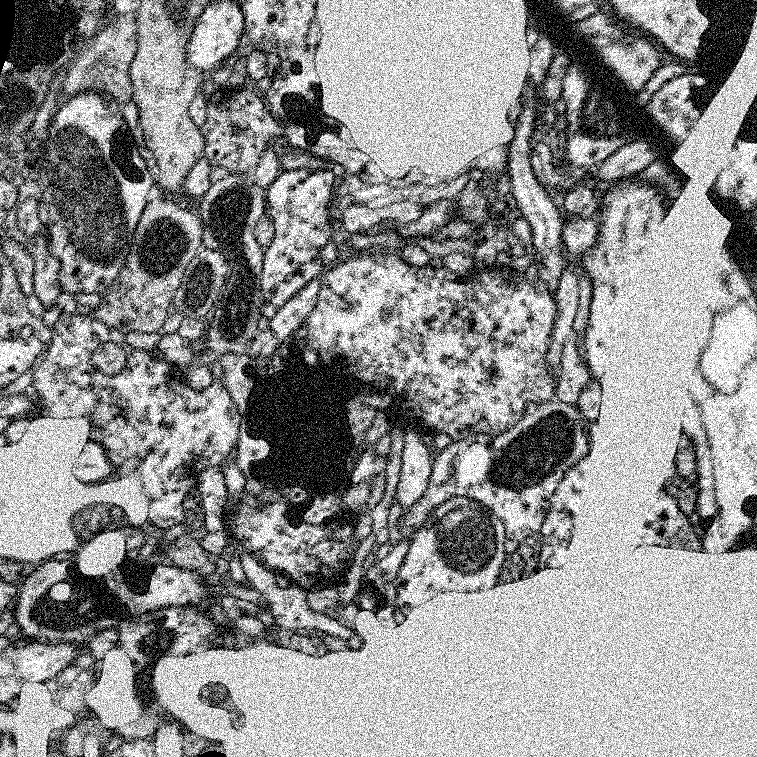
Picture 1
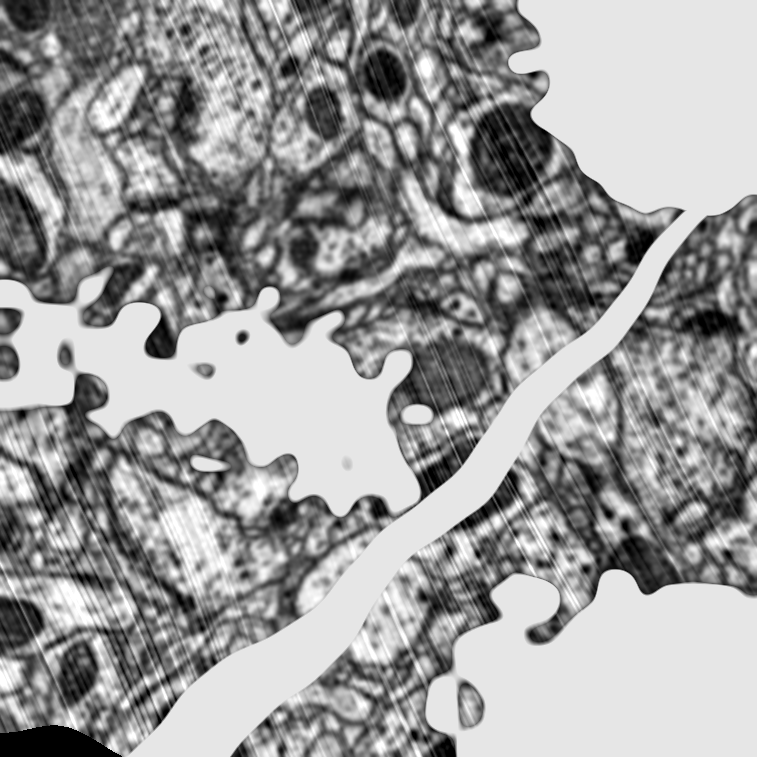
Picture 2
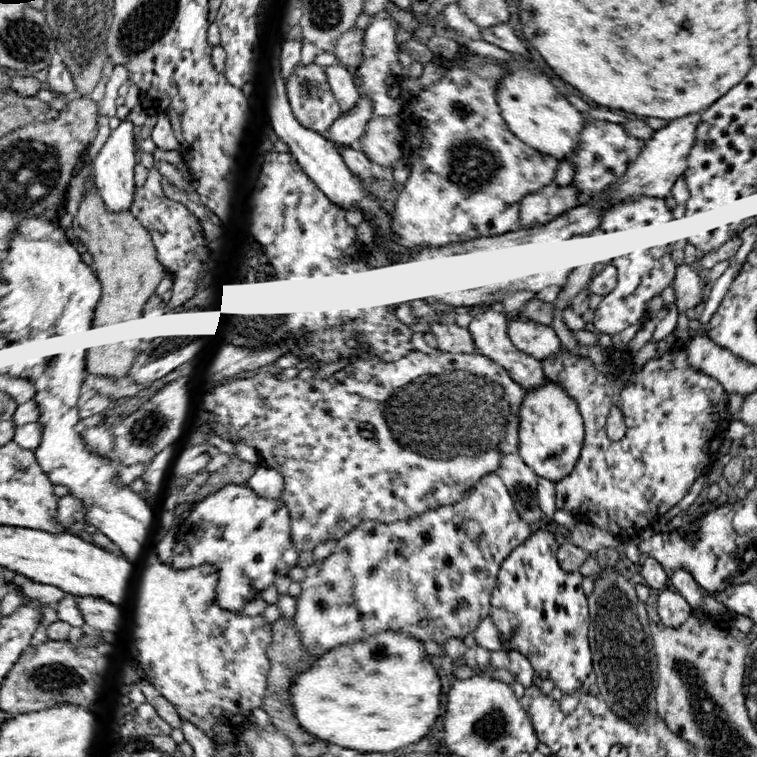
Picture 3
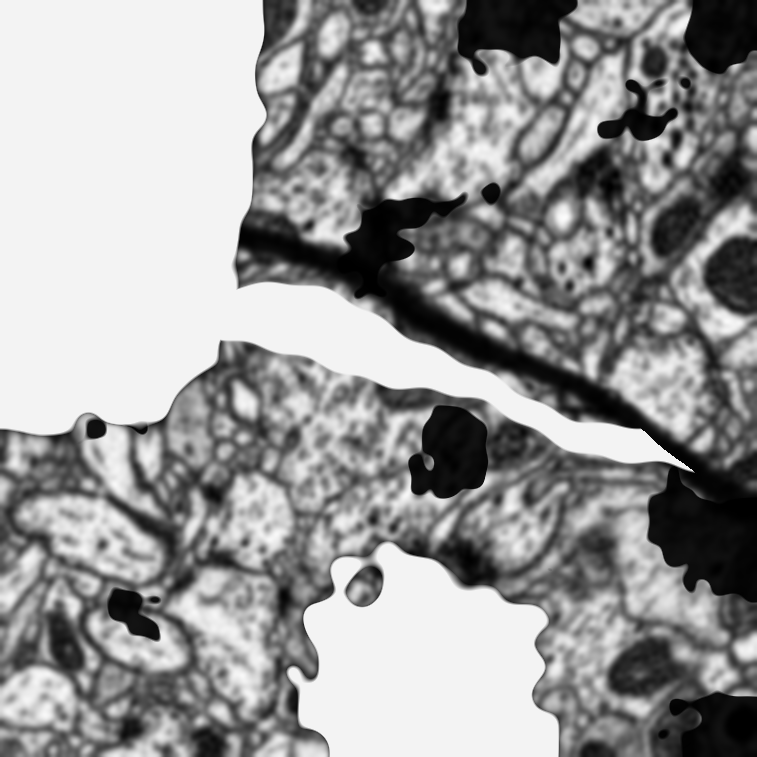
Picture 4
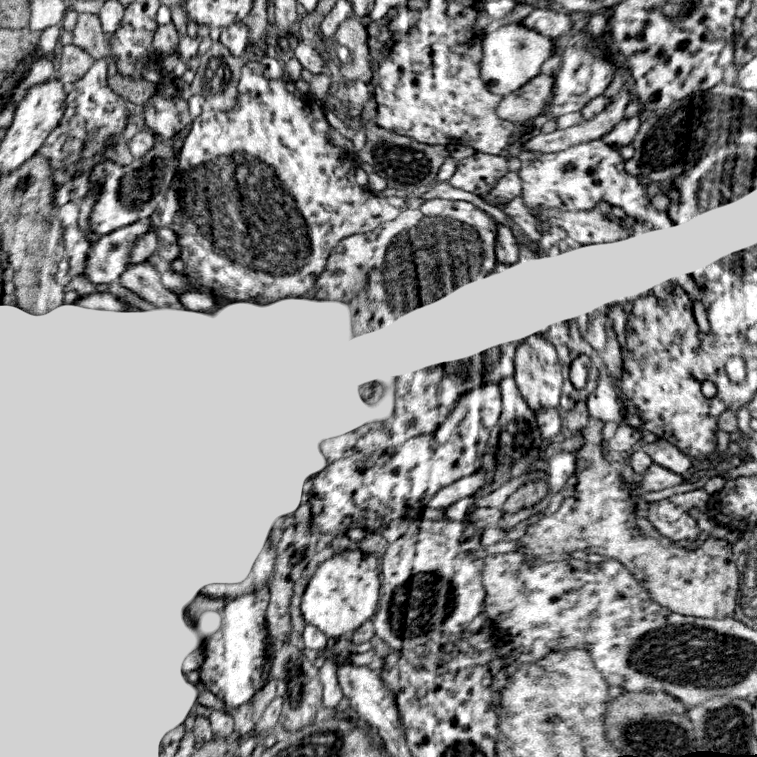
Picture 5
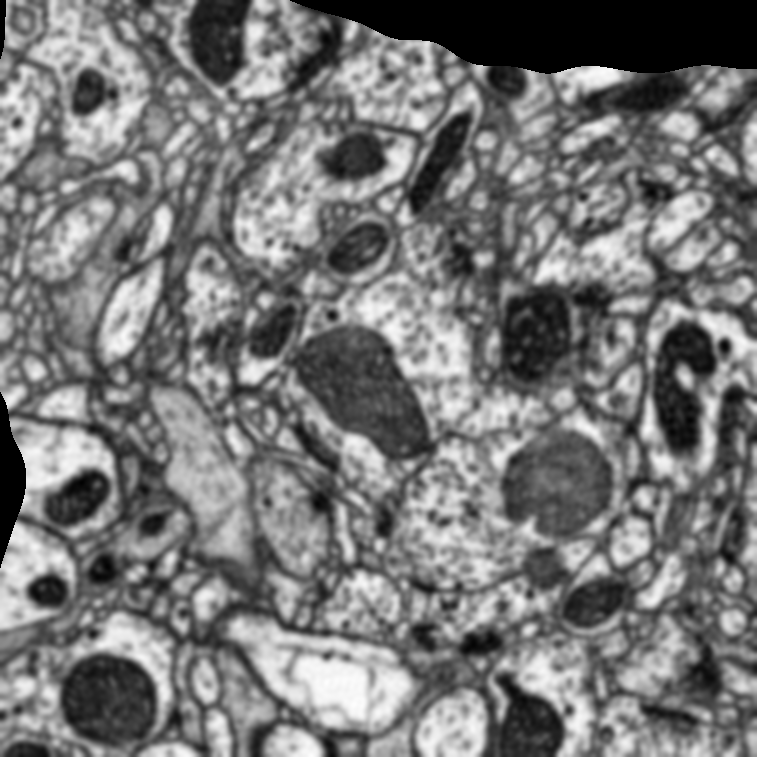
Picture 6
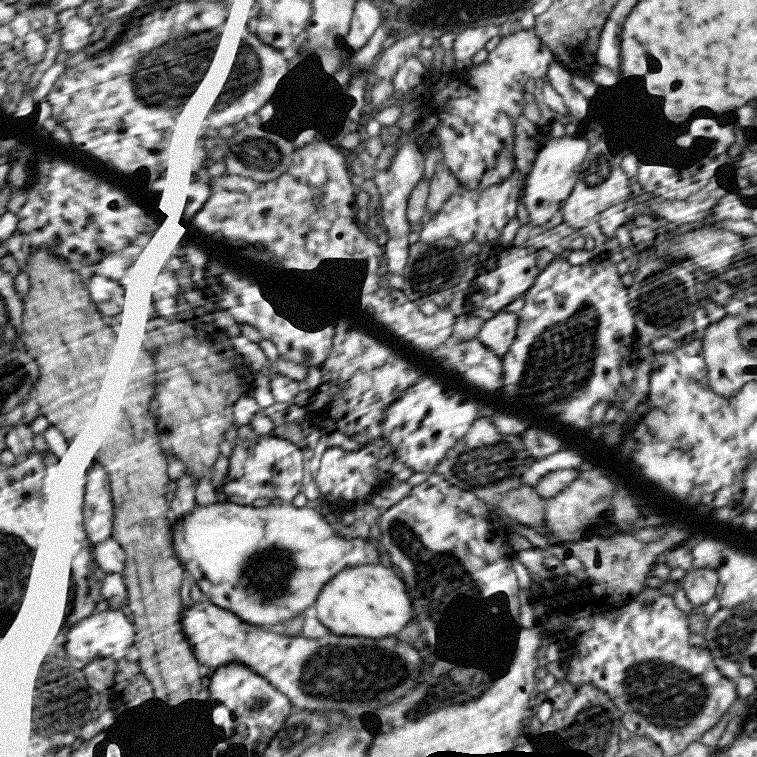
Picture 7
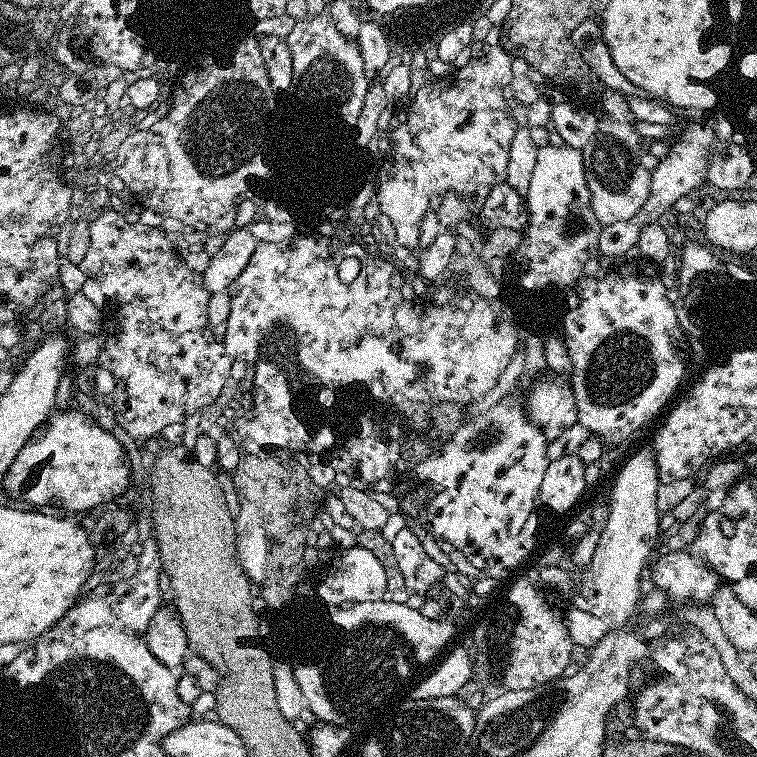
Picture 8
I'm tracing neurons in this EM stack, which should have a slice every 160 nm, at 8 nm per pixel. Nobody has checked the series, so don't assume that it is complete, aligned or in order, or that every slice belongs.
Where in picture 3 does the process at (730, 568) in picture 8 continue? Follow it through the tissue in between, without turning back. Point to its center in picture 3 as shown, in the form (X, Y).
(750, 599)

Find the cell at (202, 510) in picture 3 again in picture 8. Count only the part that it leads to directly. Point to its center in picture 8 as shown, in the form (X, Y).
(358, 574)

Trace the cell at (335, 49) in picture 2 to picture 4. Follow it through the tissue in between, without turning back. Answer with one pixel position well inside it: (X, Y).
(285, 69)

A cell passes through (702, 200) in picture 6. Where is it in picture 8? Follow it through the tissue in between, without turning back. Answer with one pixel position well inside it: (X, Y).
(563, 226)

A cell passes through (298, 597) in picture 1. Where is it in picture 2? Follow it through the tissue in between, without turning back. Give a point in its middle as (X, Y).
(353, 707)

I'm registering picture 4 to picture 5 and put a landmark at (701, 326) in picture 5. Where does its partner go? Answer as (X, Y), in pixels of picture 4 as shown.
(711, 358)

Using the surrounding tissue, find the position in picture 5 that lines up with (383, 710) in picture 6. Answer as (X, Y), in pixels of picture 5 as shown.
(275, 583)

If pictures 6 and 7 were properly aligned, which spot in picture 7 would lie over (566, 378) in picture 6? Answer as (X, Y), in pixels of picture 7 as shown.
(457, 304)

